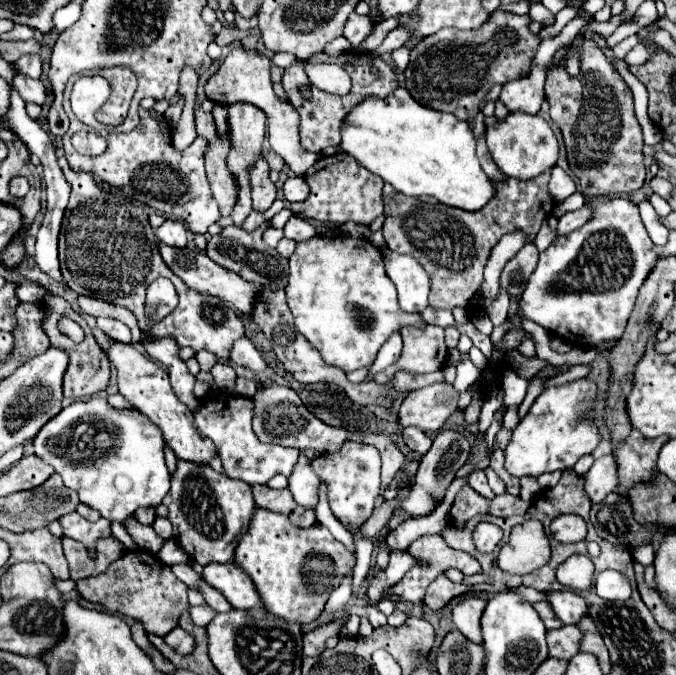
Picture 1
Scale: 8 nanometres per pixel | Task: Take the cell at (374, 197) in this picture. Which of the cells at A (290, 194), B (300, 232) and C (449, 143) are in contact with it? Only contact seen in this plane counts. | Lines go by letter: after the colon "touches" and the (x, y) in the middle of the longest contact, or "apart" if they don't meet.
A: touches (308, 193)
B: touches (303, 217)
C: touches (363, 166)

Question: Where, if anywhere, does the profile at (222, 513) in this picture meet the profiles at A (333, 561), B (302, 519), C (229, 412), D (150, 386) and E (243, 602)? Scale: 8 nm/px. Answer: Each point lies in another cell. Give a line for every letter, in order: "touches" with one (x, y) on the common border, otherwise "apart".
A: touches (243, 534)
B: apart
C: touches (237, 479)
D: touches (193, 461)
E: touches (218, 562)

